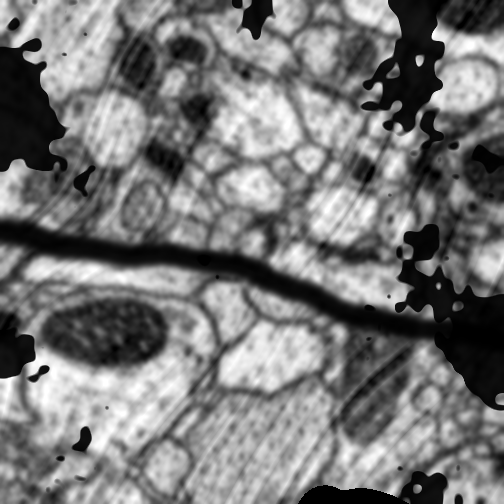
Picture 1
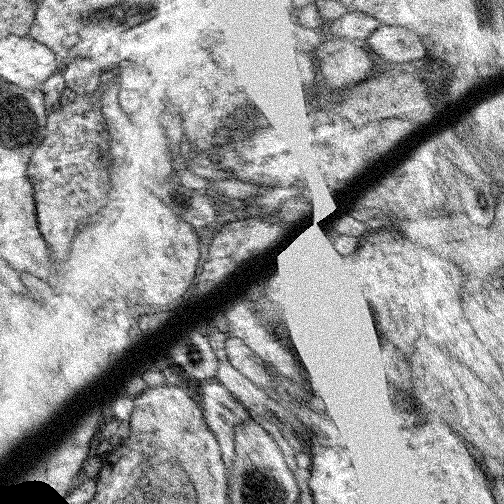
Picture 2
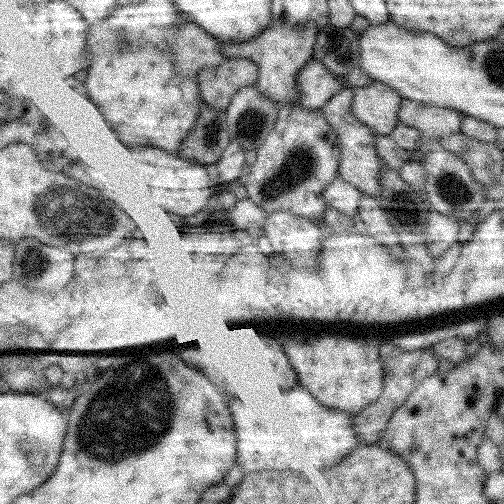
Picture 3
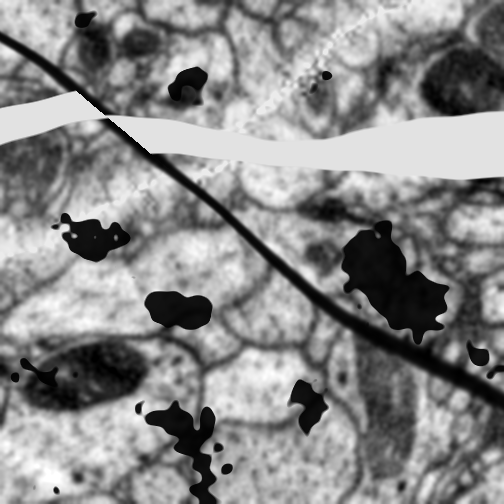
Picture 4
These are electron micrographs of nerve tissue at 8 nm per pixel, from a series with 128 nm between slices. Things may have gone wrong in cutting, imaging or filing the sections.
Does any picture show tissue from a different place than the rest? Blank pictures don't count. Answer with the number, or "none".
2

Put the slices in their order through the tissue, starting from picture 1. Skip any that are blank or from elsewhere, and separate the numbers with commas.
1, 4, 3

